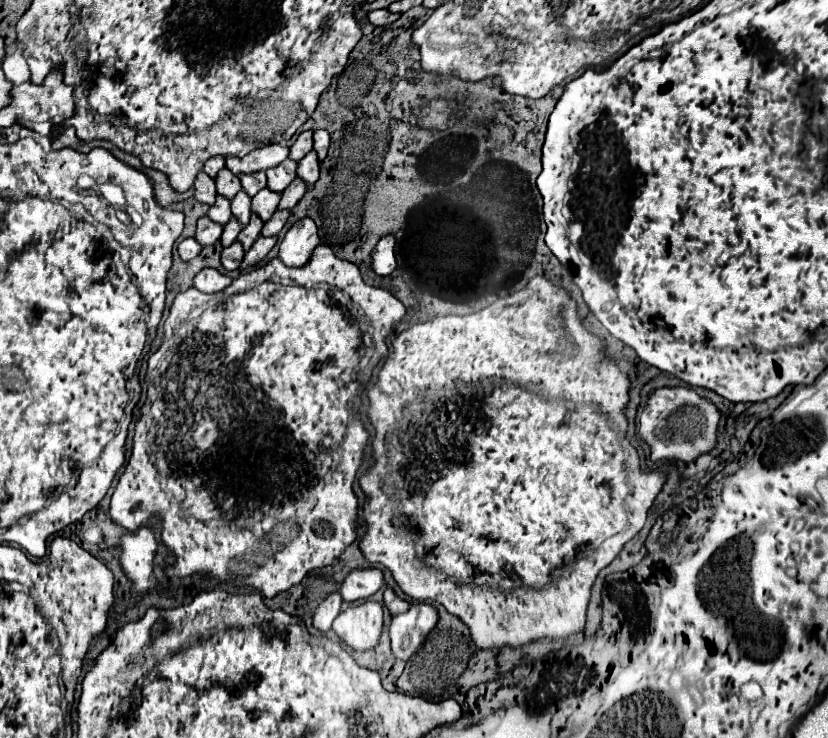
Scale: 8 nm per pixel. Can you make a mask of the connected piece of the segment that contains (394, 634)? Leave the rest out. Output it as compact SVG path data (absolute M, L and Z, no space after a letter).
M412 600L410 610L394 616L390 622L392 654L400 660L408 660L426 640L428 632L436 626L436 622L438 612L434 606Z

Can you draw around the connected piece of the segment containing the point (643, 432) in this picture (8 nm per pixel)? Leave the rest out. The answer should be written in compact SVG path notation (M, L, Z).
M660 388L654 392L652 402L642 412L640 418L640 436L652 448L652 460L696 460L700 454L716 446L720 412L708 400L700 398L694 390L688 388Z

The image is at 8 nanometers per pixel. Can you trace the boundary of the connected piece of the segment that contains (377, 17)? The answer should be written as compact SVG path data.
M372 10L368 14L368 22L372 22L372 26L388 26L392 22L396 22L400 18L400 14L392 14L386 10Z

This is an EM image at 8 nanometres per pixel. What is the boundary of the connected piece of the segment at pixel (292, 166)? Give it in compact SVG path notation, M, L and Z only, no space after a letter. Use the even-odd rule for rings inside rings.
M284 160L276 168L266 170L266 176L268 176L266 188L272 192L282 192L296 178L296 166L298 164L294 160Z

